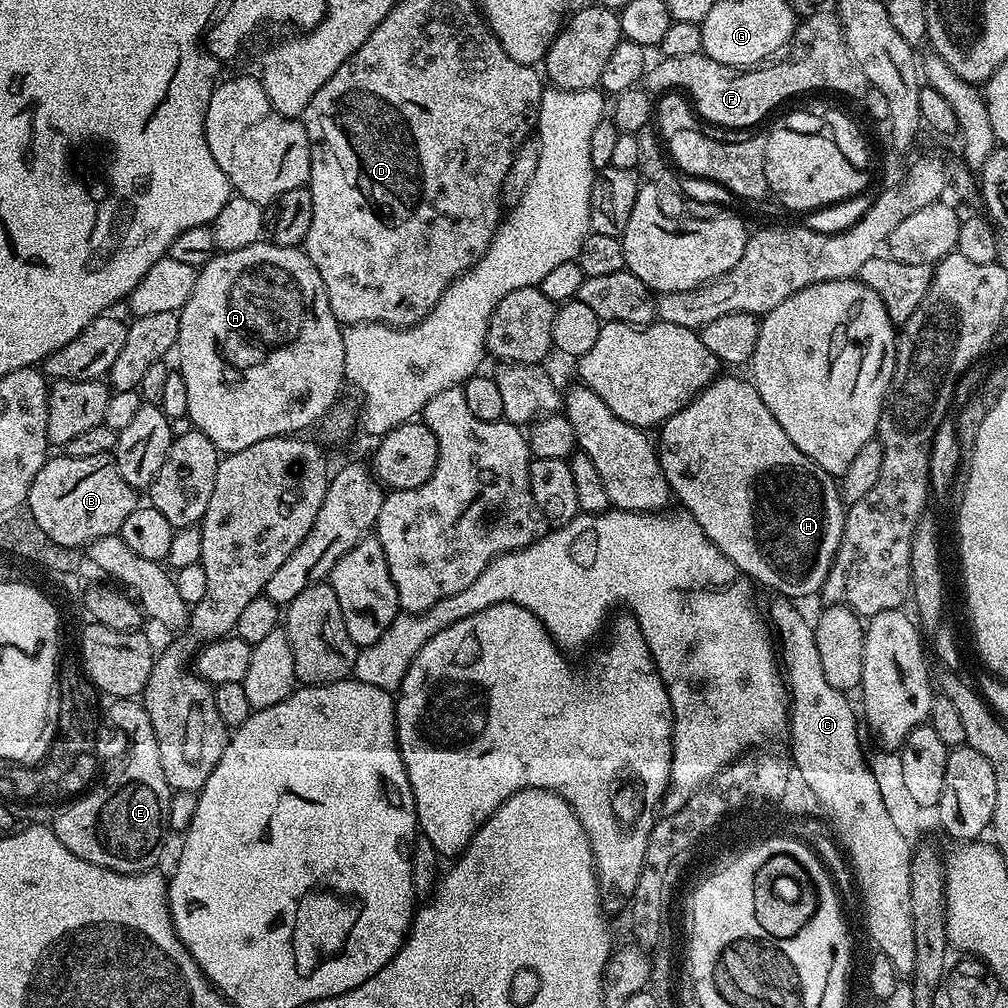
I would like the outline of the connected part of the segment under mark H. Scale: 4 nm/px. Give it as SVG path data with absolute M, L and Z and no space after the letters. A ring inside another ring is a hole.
M721 375L711 384L707 384L696 395L695 400L688 403L682 410L678 410L678 414L674 414L669 420L659 425L660 470L666 478L671 495L675 499L676 496L680 499L679 507L689 516L694 517L698 526L702 526L702 530L707 534L708 540L714 542L714 546L718 546L718 550L722 550L722 554L726 554L726 558L730 558L730 562L734 562L734 566L739 568L745 577L751 578L753 581L756 579L758 583L773 588L776 594L784 598L812 596L815 592L817 595L824 587L838 546L842 542L846 505L840 498L837 481L826 470L822 470L822 466L818 466L810 458L806 458L806 454L802 454L802 450L798 450L798 446L794 446L794 442L790 442L790 438L786 438L786 430L782 430L782 426L778 426L774 414L770 414L770 410L766 410L766 402L762 402L762 398L756 387L753 386L751 379L739 380L736 376L723 376Z

